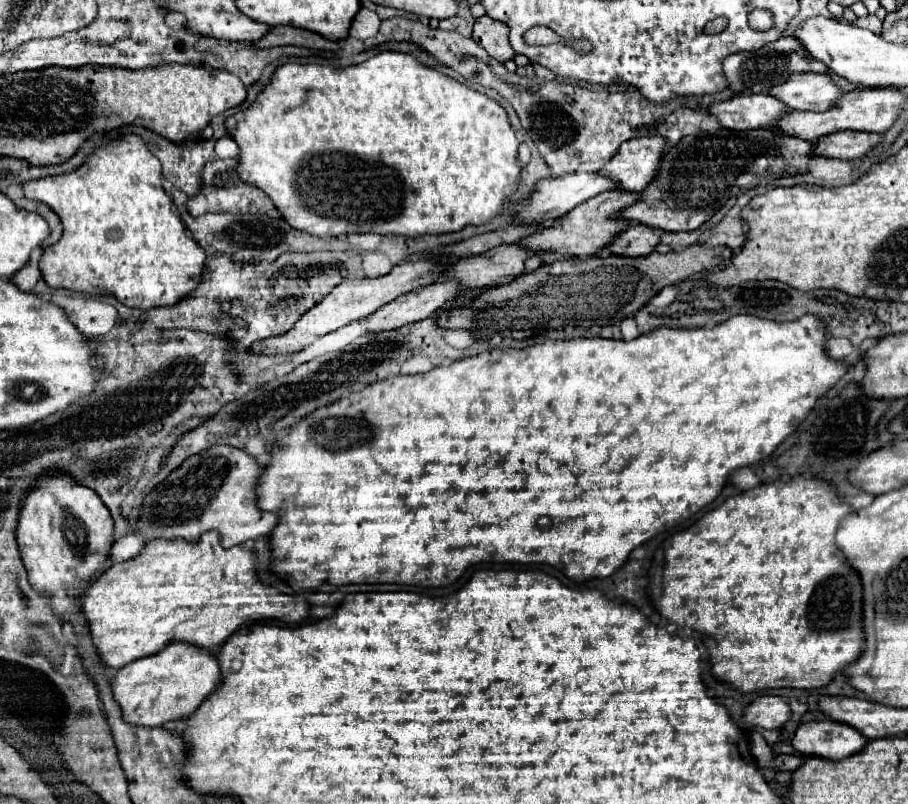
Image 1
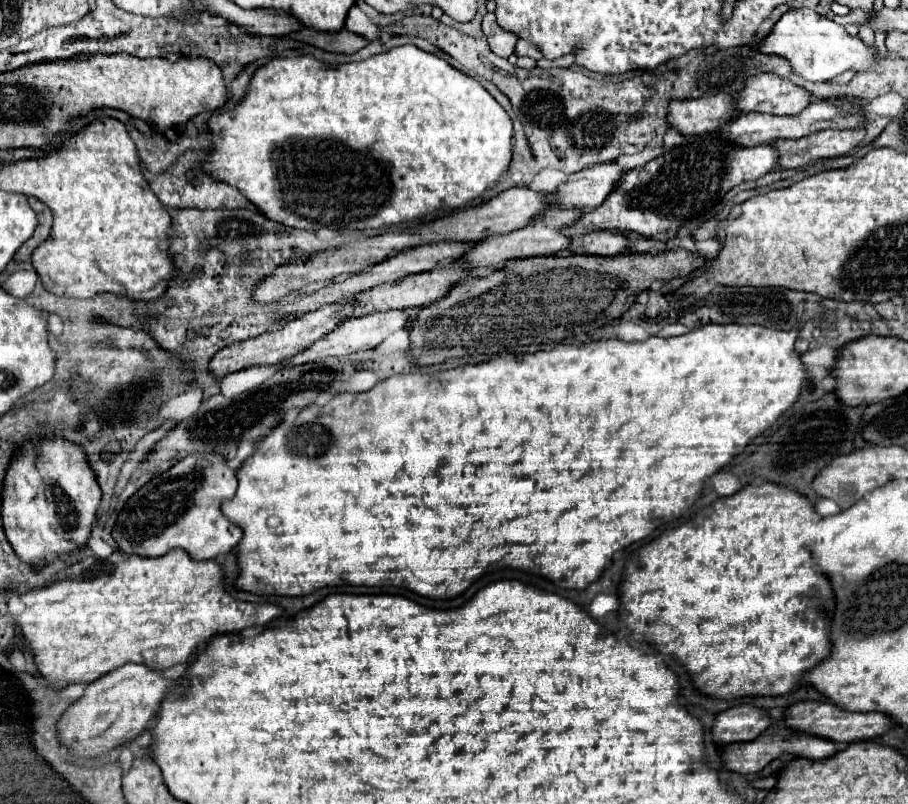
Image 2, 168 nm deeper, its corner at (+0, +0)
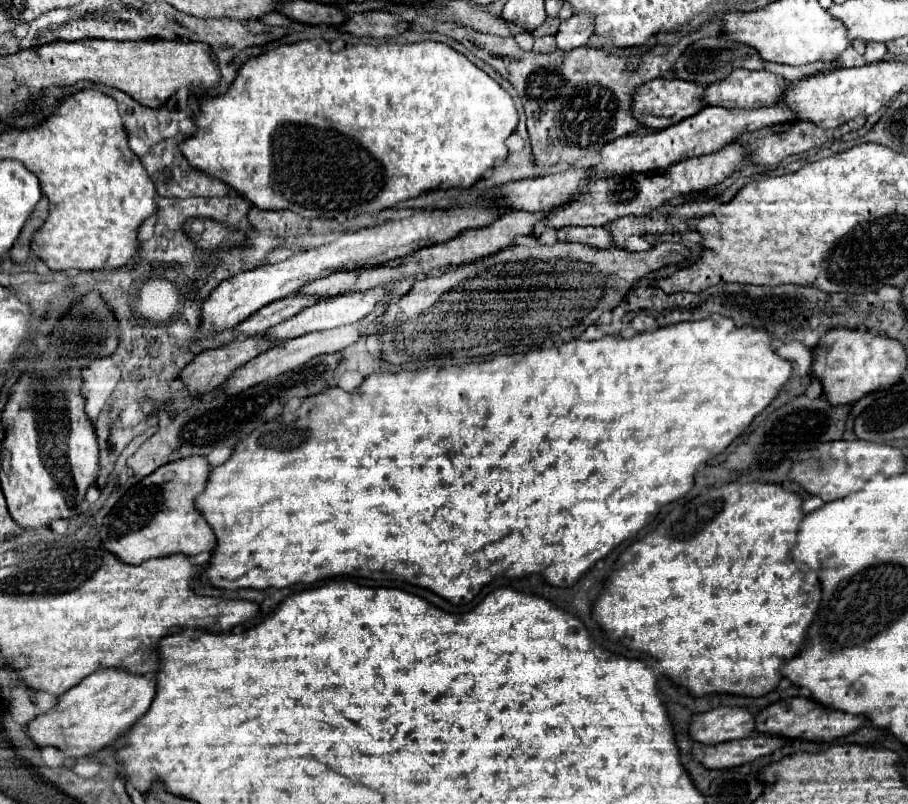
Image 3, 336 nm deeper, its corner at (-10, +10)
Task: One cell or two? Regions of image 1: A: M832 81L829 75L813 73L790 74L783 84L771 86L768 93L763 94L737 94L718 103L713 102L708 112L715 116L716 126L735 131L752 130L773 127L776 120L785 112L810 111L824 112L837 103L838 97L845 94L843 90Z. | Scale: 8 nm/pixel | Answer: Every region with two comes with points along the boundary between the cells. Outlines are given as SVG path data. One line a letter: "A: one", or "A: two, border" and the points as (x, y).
A: two, border (767, 93), (773, 95), (791, 110)

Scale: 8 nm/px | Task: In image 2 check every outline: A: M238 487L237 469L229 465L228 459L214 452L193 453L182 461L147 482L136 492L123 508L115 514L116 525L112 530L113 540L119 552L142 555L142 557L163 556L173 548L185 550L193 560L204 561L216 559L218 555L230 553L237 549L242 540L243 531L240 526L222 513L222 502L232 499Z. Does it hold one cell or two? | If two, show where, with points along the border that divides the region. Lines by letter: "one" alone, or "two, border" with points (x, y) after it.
A: one

